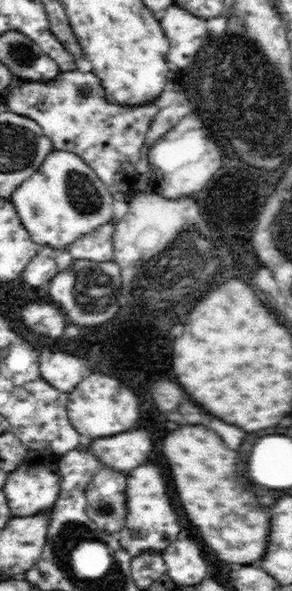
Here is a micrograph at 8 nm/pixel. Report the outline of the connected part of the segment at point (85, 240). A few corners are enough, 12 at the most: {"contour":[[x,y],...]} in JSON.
{"contour":[[115,221],[84,234],[67,250],[76,261],[113,261]]}

